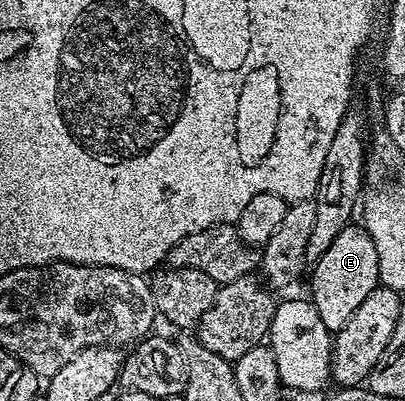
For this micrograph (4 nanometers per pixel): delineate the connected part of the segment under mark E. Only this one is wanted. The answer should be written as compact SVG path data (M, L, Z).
M351 223L332 239L332 247L320 255L318 261L313 262L314 274L310 277L309 300L316 307L324 327L337 331L345 327L348 319L368 299L368 295L378 285L378 260L376 247L370 238L370 233L358 223Z

